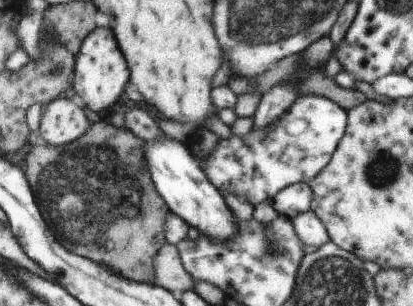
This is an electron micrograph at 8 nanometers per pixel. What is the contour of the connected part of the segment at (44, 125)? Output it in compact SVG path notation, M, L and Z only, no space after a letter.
M60 96L49 103L42 113L39 134L48 145L61 147L77 141L90 127L82 106Z

